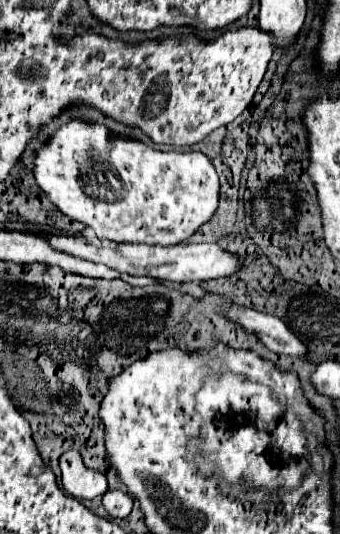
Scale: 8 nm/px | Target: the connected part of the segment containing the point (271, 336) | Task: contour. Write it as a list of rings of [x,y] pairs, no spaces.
[[[234,307],[230,309],[228,319],[242,325],[250,333],[256,333],[260,341],[278,355],[294,355],[294,357],[308,355],[308,347],[292,333],[292,329],[288,329],[284,321],[280,321],[280,317],[266,315],[248,307],[244,309]]]

